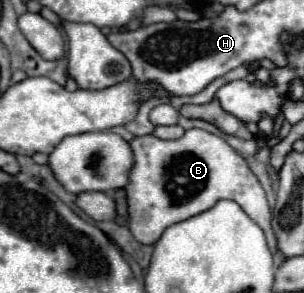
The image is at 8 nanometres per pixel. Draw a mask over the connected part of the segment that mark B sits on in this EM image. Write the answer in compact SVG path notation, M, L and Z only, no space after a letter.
M189 129L183 137L173 141L163 141L153 135L133 137L129 147L133 151L133 165L129 169L125 193L129 231L139 243L153 245L169 225L211 209L219 199L231 199L265 231L267 243L271 251L275 251L275 239L269 227L271 211L265 191L251 173L247 161L229 147L227 141L203 129Z

